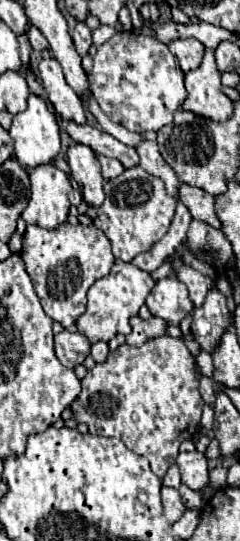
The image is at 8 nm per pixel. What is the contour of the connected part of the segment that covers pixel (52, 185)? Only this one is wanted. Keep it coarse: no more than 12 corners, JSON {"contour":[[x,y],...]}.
{"contour":[[42,164],[30,170],[26,224],[54,228],[68,216],[66,172]]}

